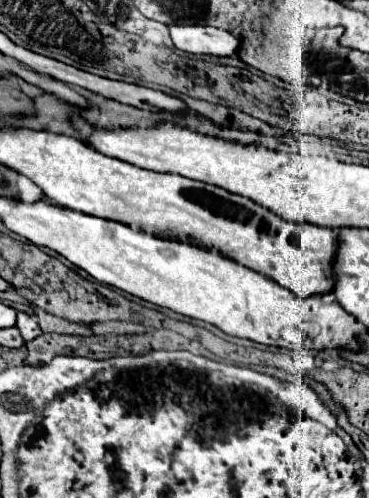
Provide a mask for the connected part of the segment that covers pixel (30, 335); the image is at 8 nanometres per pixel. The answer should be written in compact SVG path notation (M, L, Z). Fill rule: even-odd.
M21 311L17 313L17 329L21 331L21 337L25 341L31 341L31 339L35 339L35 337L39 337L43 333L39 323L37 323L37 319L33 315L21 313Z

